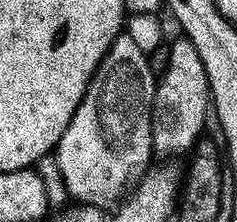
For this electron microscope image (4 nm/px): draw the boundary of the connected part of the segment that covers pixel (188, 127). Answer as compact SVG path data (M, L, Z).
M184 36L169 44L166 67L157 80L152 96L151 141L152 150L161 158L170 159L184 151L189 152L201 138L206 117L210 115L211 93L206 79L205 67L198 59L198 51Z

